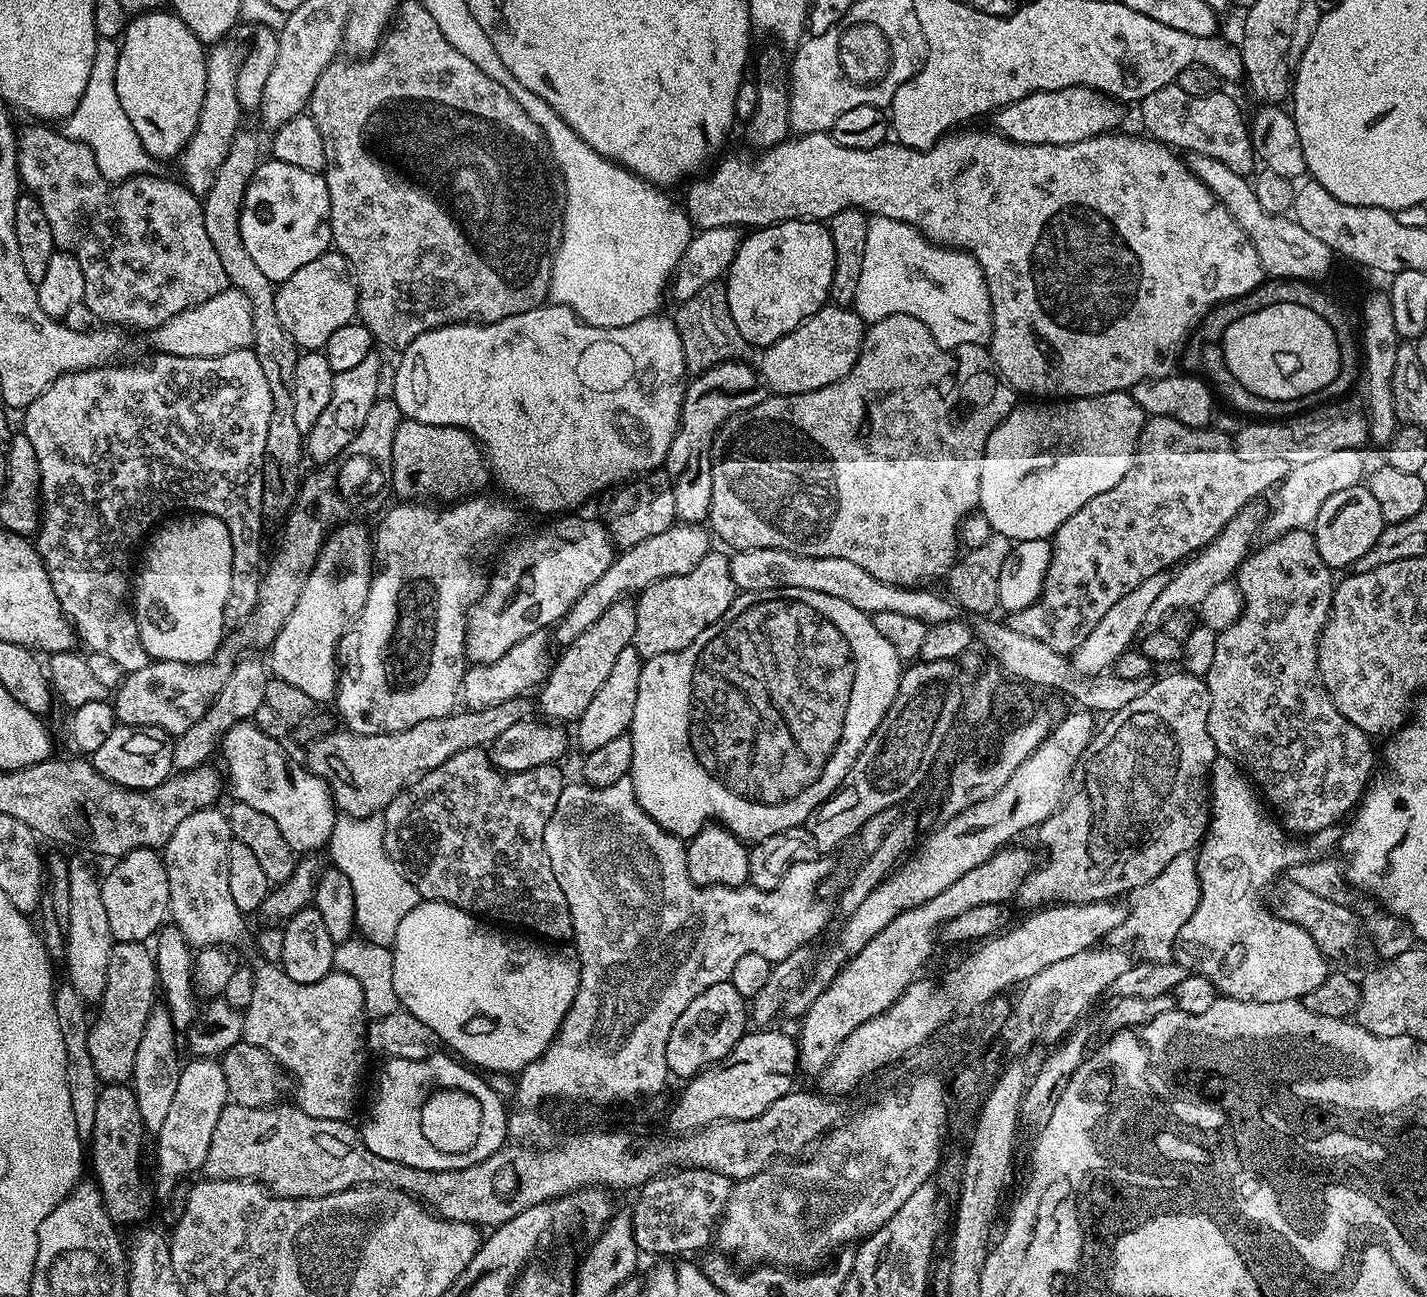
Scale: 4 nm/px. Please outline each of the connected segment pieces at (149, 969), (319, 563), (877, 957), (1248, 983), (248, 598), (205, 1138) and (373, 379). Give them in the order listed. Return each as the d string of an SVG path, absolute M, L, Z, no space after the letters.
M144 942L113 943L106 990L100 996L100 1003L88 1029L90 1062L94 1062L96 1076L105 1085L128 1084L131 1081L138 1042L142 1042L142 1030L146 1030L146 1018L150 1018L155 998L157 1001L158 981L153 949Z
M345 522L329 532L327 538L324 539L324 545L320 547L318 558L314 562L314 568L310 570L310 578L306 578L306 586L302 589L302 594L298 594L298 606L294 606L294 614L290 614L290 618L286 618L286 622L282 626L282 630L278 630L278 638L270 645L270 653L272 652L272 664L270 660L270 672L273 677L282 682L290 682L290 686L298 686L298 690L310 694L310 698L317 702L335 701L336 698L336 677L338 675L338 649L340 640L344 633L348 631L353 620L362 610L362 606L366 602L366 594L372 585L372 577L374 575L374 536L371 531L368 532L362 525L357 522Z
M1005 846L994 853L982 866L974 866L958 882L946 886L942 894L934 894L930 902L922 902L922 906L914 906L882 934L870 938L858 955L851 957L840 969L840 973L814 998L807 1012L804 1013L798 1035L798 1068L812 1078L819 1077L824 1067L832 1061L836 1051L862 1026L862 1022L870 1022L878 1014L890 1010L894 1002L908 989L913 980L921 975L924 963L932 956L932 943L937 943L938 933L947 920L958 918L973 906L987 904L1004 904L1019 893L1022 882L1031 874L1034 867L1032 856L1024 848Z
M1217 755L1210 773L1208 830L1198 848L1200 902L1198 910L1194 910L1194 914L1190 916L1190 922L1186 922L1186 926L1182 926L1178 934L1174 959L1188 969L1189 973L1210 978L1217 993L1229 1000L1303 1001L1304 996L1310 994L1310 990L1315 990L1317 986L1322 986L1322 982L1326 982L1330 971L1329 961L1314 942L1314 938L1310 938L1310 934L1302 926L1296 926L1294 922L1288 922L1272 911L1266 903L1266 889L1275 885L1288 869L1305 864L1313 858L1327 857L1331 853L1328 851L1339 845L1342 832L1339 827L1327 828L1304 843L1289 835L1279 819L1270 812L1268 816L1267 811L1269 812L1269 809L1262 803L1257 789L1244 769L1230 758Z
M251 347L230 350L226 354L218 354L208 358L165 356L163 354L156 354L153 357L149 364L113 362L101 364L99 368L81 368L79 372L67 372L66 375L58 377L46 390L42 390L42 394L38 394L34 398L34 402L30 402L22 412L22 416L24 416L22 435L30 438L30 443L34 446L34 454L38 458L38 470L40 471L42 515L40 517L40 531L34 537L36 550L44 559L45 566L48 567L50 582L54 586L54 594L58 598L64 615L71 620L79 643L85 644L90 651L105 656L108 662L120 666L124 674L134 670L142 670L142 666L146 666L150 662L150 654L142 646L136 617L130 607L130 573L134 568L132 551L135 550L136 543L140 539L141 543L149 529L165 514L176 509L195 510L209 512L211 516L217 516L222 518L222 522L226 522L232 543L232 573L230 574L230 594L226 598L224 610L225 629L239 629L251 617L258 602L258 590L262 575L260 523L265 523L266 520L262 510L262 498L266 483L266 471L264 472L264 468L266 469L266 430L270 430L270 414L272 413L270 385L266 383L266 374L262 374L262 366L258 366L258 358Z
M192 1058L181 1067L178 1078L178 1091L170 1101L170 1111L162 1121L162 1130L155 1133L156 1140L156 1192L160 1198L167 1198L175 1188L185 1183L187 1176L199 1173L206 1162L206 1154L210 1150L210 1140L214 1138L214 1130L218 1126L218 1118L222 1110L230 1103L226 1074L222 1070L220 1060L216 1058Z
M373 354L362 358L358 366L333 375L330 402L327 403L326 410L322 410L318 422L314 422L312 429L306 433L307 455L313 456L317 465L327 464L335 456L339 456L342 450L346 450L346 446L350 446L358 430L362 430L362 422L366 422L366 414L370 414L370 406L380 396L378 382L382 360L378 356Z

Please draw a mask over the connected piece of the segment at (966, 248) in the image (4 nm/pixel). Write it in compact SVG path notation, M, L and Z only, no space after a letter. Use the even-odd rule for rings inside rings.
M964 130L941 136L935 146L927 150L907 148L899 142L885 142L873 148L851 148L838 146L838 142L834 142L828 132L796 134L773 148L763 149L757 155L760 156L757 160L752 156L726 157L705 180L693 179L687 185L688 193L682 199L682 207L697 229L745 226L744 224L767 226L781 224L784 220L826 222L843 208L863 208L865 213L872 216L885 216L891 220L906 222L911 228L919 228L921 234L933 244L970 253L982 270L992 303L992 366L1000 379L1017 393L1033 392L1036 395L1033 397L1036 398L1101 396L1107 392L1131 390L1143 380L1157 380L1173 375L1175 368L1172 367L1178 364L1189 336L1208 309L1226 300L1247 297L1248 293L1253 292L1266 279L1258 250L1254 250L1248 235L1240 229L1238 222L1234 222L1230 210L1226 210L1220 199L1188 169L1187 163L1167 144L1161 144L1144 134L1119 136L1121 133L1116 130L1073 144L1019 144L1007 140L995 130L960 131Z

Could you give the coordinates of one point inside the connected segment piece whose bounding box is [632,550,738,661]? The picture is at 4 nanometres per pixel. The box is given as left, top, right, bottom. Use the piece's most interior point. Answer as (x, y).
(672, 612)

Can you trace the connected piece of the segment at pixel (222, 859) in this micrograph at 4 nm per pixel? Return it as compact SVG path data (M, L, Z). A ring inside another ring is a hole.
M213 806L203 808L190 818L182 818L178 822L178 830L170 834L168 843L162 849L166 874L170 882L170 909L171 923L182 934L188 943L197 949L215 948L217 946L229 946L244 932L245 913L234 906L234 898L230 895L230 874L228 873L228 851L232 845L232 831L227 815L223 811L219 812L219 807Z

